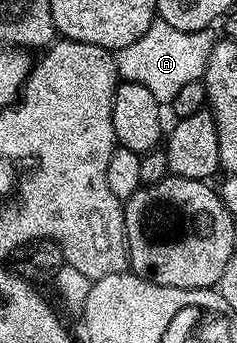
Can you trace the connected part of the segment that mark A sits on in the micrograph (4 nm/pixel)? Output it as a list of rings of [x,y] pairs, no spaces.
[[[154,20],[147,33],[140,39],[132,42],[131,45],[125,46],[123,49],[114,54],[116,61],[117,74],[124,82],[141,83],[145,87],[151,89],[156,99],[162,105],[170,104],[177,93],[187,85],[187,83],[202,80],[207,65],[210,59],[211,49],[217,42],[217,36],[212,28],[205,28],[197,31],[185,31],[172,28],[167,22]]]

